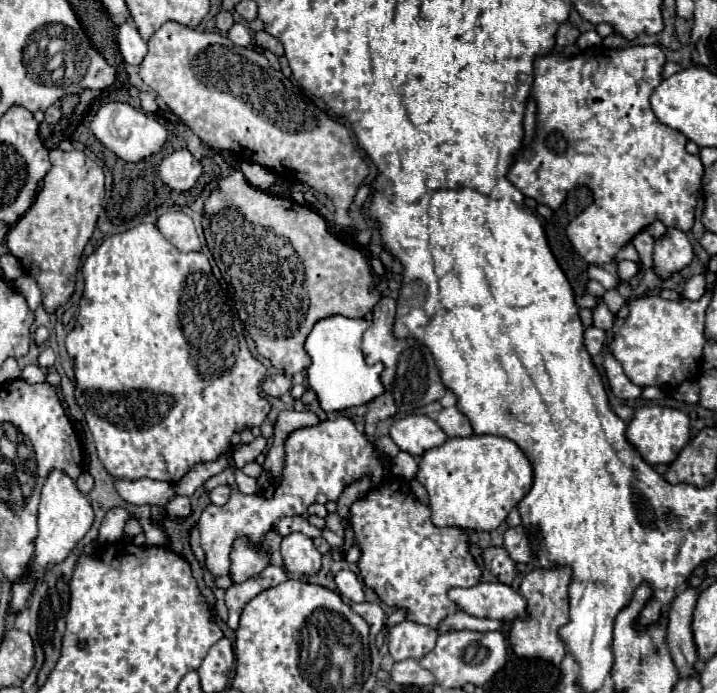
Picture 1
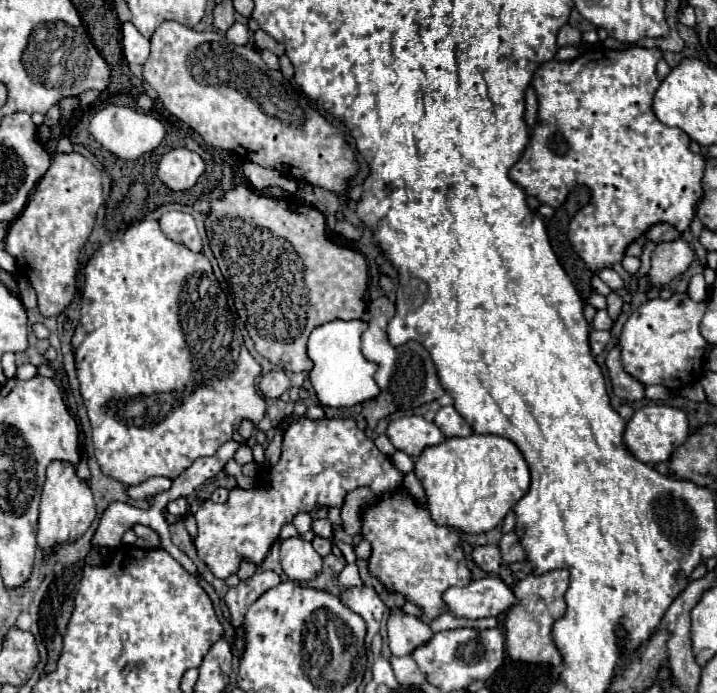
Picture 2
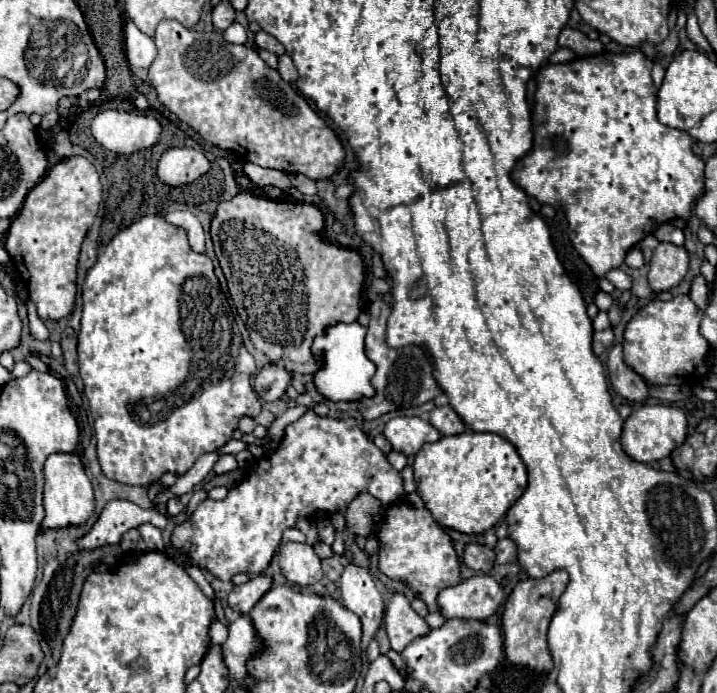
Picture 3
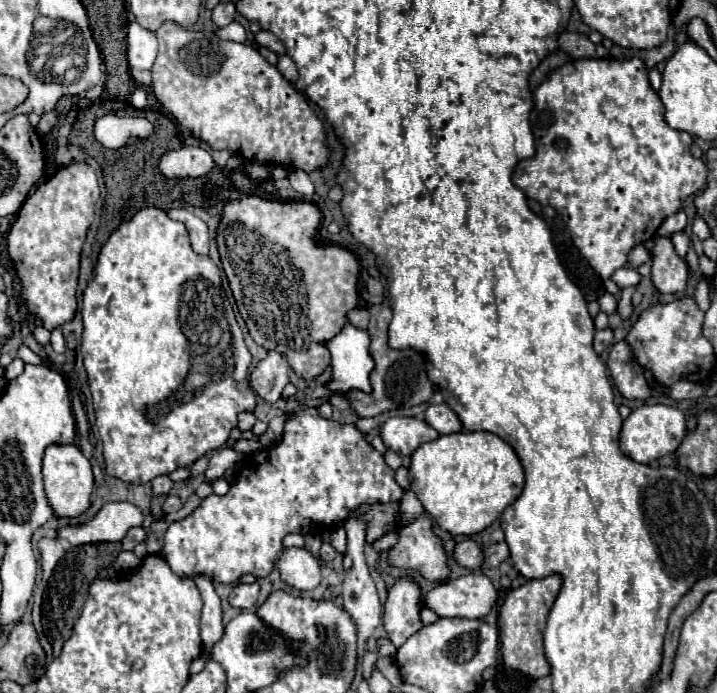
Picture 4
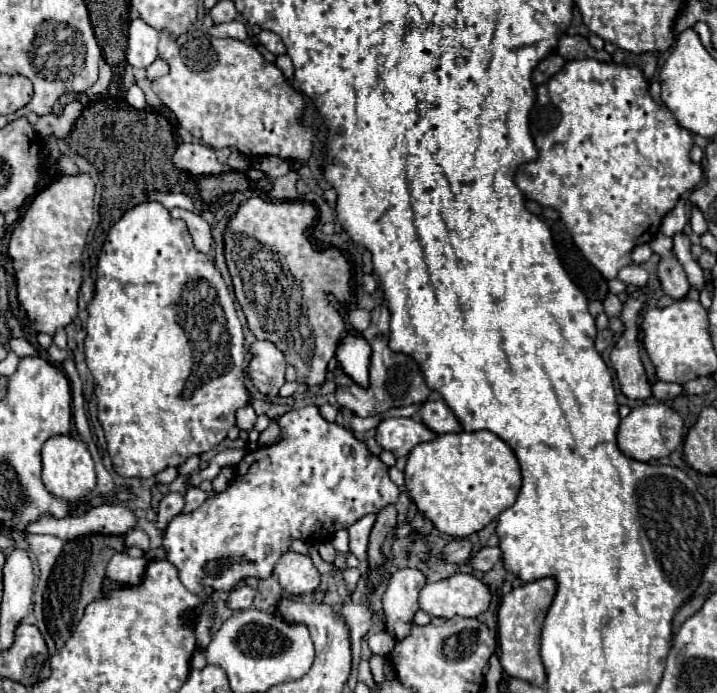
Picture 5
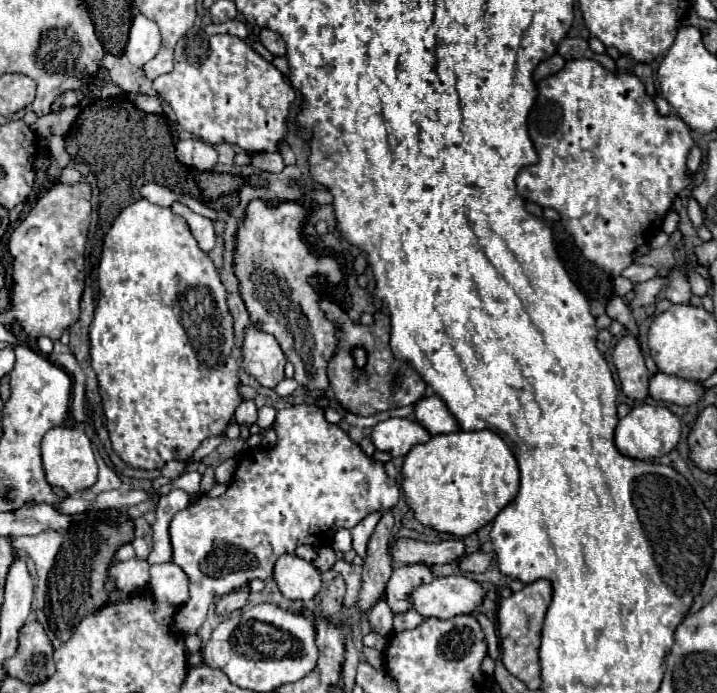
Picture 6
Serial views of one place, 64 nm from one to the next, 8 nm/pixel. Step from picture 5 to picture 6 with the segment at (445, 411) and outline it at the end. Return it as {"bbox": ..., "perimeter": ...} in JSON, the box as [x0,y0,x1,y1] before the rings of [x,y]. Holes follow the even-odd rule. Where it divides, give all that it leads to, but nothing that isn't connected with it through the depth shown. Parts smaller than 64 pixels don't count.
{"bbox":[416,396,460,436],"perimeter":[[[438,396],[424,398],[416,402],[416,420],[424,424],[424,428],[436,436],[436,434],[448,434],[448,432],[458,432],[460,426],[452,412],[446,408],[444,400]]]}

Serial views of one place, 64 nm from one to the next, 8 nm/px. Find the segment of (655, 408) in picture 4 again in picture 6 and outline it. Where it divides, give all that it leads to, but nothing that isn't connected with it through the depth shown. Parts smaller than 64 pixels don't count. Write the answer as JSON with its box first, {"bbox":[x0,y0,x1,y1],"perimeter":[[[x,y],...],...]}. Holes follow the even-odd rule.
{"bbox":[614,404,680,460],"perimeter":[[[640,404],[640,406],[632,408],[624,418],[620,418],[616,432],[614,432],[614,440],[616,440],[616,448],[624,456],[638,458],[638,460],[660,458],[660,456],[672,452],[676,448],[676,444],[680,442],[680,420],[666,406]]]}

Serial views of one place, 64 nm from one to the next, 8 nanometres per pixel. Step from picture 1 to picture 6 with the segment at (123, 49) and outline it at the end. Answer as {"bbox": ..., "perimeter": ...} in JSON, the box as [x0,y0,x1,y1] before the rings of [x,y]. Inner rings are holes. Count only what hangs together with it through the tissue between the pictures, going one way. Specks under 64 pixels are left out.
{"bbox":[126,14,162,68],"perimeter":[[[138,14],[132,22],[132,28],[130,28],[130,38],[128,38],[128,46],[126,46],[126,56],[128,60],[142,68],[146,62],[150,62],[158,50],[162,46],[162,40],[160,40],[160,30],[158,26],[148,20],[146,16]]]}

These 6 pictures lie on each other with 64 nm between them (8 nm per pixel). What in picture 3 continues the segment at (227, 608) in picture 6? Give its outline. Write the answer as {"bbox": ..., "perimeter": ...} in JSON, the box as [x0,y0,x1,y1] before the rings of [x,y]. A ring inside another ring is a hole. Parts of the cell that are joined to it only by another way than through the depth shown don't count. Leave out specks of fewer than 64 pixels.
{"bbox":[228,574,272,614],"perimeter":[[[254,574],[252,580],[248,580],[246,584],[234,586],[232,592],[228,594],[228,606],[234,612],[240,614],[248,614],[252,610],[252,606],[272,588],[272,578],[266,574]]]}

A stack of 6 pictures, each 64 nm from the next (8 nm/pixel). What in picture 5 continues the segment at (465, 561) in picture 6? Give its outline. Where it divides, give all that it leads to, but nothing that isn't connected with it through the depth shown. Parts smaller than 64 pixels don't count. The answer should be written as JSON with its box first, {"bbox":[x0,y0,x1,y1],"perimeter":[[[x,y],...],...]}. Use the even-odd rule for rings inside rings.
{"bbox":[470,546,502,572],"perimeter":[[[486,546],[486,548],[478,550],[478,552],[472,556],[470,566],[472,566],[474,570],[488,572],[488,570],[492,570],[492,566],[494,566],[498,560],[502,560],[502,550],[500,550],[500,546]]]}

